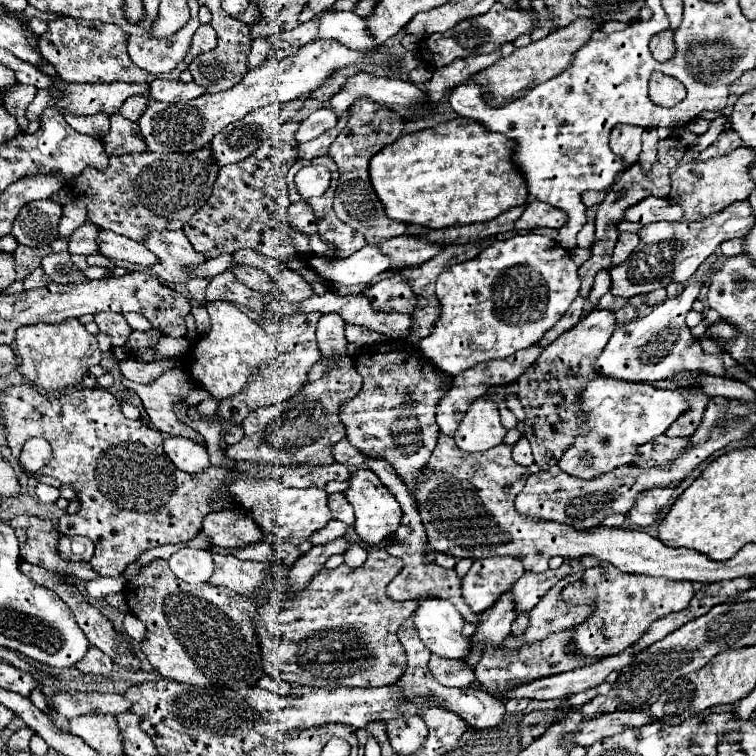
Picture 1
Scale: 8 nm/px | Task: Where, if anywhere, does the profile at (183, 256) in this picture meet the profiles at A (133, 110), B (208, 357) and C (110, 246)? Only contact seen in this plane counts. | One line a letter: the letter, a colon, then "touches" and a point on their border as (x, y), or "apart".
A: apart
B: apart
C: touches (152, 253)

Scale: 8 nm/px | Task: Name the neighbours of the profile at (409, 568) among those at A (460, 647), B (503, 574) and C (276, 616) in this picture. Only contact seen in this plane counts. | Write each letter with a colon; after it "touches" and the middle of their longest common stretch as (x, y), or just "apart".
A: touches (448, 601)
B: touches (465, 601)
C: touches (394, 577)

